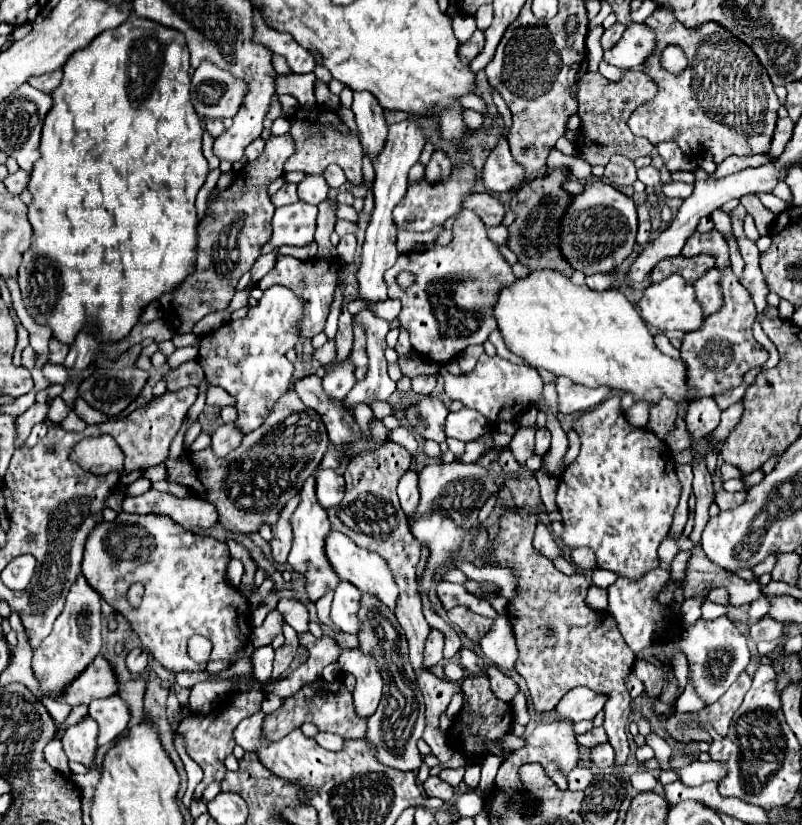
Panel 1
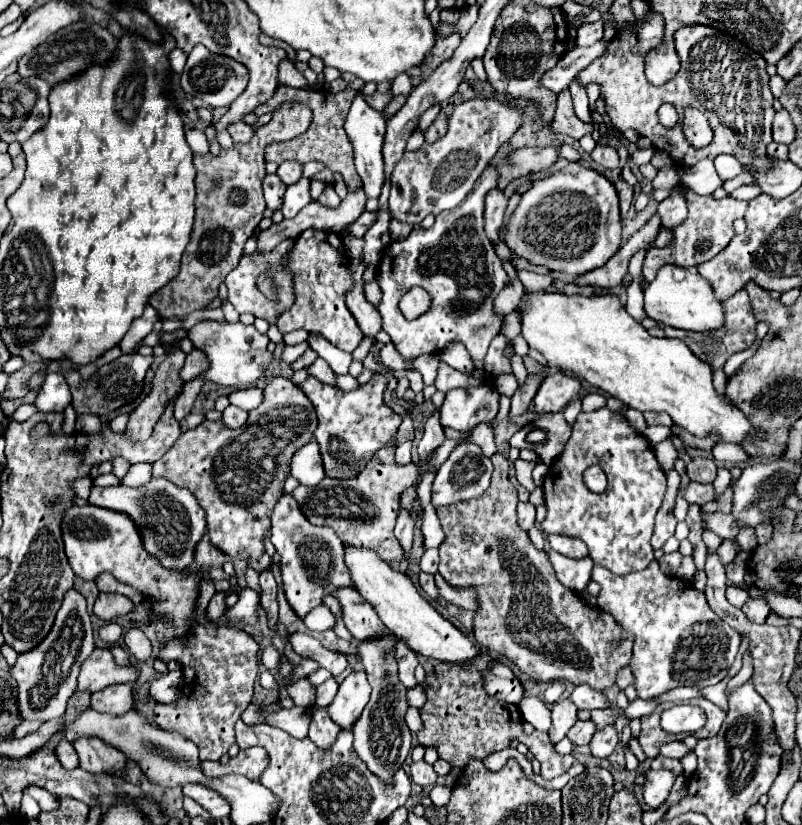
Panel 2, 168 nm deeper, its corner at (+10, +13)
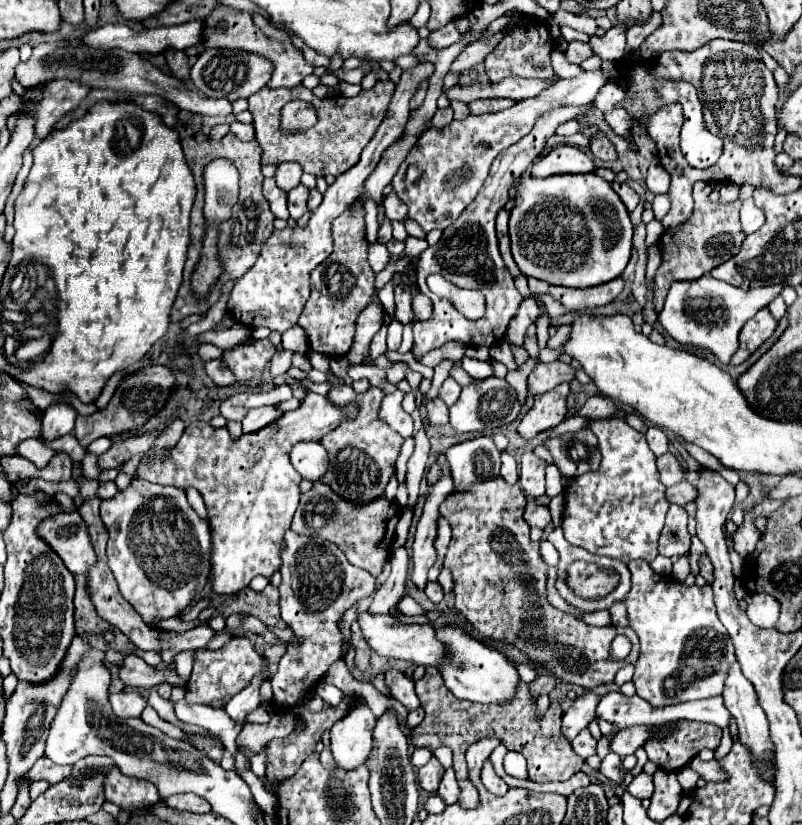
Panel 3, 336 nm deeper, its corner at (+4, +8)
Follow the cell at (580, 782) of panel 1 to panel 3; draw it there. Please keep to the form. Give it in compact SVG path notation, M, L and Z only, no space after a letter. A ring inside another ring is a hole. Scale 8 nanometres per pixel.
M428 667L426 675L416 681L416 695L422 701L422 709L426 713L424 721L410 733L414 747L428 747L430 751L436 751L440 745L446 745L454 753L454 771L460 785L460 805L464 809L474 809L480 803L476 787L468 779L468 767L464 753L466 749L484 739L484 737L496 737L502 745L508 749L514 749L522 753L528 761L528 773L530 779L536 783L544 781L566 781L574 773L578 773L584 765L584 759L578 757L570 745L570 741L562 735L562 707L558 701L550 701L548 711L540 717L536 717L536 699L532 697L528 685L520 681L520 691L516 699L508 705L480 705L456 699L444 685L442 675L436 667Z

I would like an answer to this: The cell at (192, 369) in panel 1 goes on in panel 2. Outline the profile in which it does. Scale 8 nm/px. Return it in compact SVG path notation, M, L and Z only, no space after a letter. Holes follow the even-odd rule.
M194 348L190 354L186 354L186 362L180 368L180 378L182 380L192 380L198 374L202 374L206 370L206 366L208 366L208 360L206 360L204 352L200 352L200 350Z

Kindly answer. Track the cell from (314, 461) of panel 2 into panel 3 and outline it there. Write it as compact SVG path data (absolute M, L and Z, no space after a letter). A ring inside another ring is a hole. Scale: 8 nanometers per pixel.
M300 441L290 451L294 469L308 481L318 481L328 469L326 449L318 441Z

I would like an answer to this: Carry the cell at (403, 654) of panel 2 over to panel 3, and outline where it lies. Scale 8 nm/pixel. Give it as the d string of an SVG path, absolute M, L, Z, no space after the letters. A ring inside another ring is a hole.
M392 669L384 675L386 679L386 687L388 687L388 693L390 697L394 697L396 701L400 701L408 713L412 713L414 709L420 707L420 699L414 691L414 681L408 679L402 671L398 669Z

